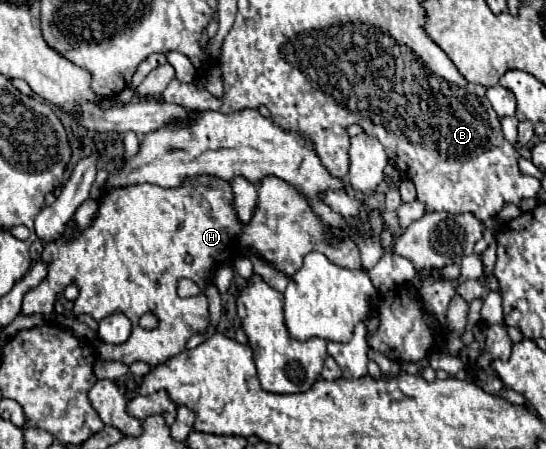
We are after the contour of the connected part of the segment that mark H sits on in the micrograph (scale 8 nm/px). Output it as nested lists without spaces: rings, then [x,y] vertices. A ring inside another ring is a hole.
[[[200,175],[196,179],[186,179],[180,187],[174,187],[174,189],[162,189],[162,187],[150,185],[150,183],[134,185],[128,189],[114,189],[98,201],[96,217],[92,219],[92,223],[86,229],[76,229],[74,221],[70,221],[66,231],[62,233],[62,237],[46,243],[42,261],[48,265],[48,277],[40,285],[36,285],[36,289],[30,289],[24,295],[22,315],[34,315],[34,313],[48,315],[50,303],[56,301],[56,295],[62,293],[68,285],[76,285],[80,289],[80,295],[74,301],[72,310],[74,315],[90,315],[92,319],[100,321],[106,315],[120,311],[120,313],[128,315],[132,321],[132,335],[128,337],[128,341],[122,345],[107,344],[106,357],[102,355],[100,359],[120,361],[124,365],[130,365],[134,361],[144,361],[148,365],[160,365],[160,363],[166,363],[168,359],[176,357],[178,353],[182,353],[186,349],[188,339],[192,335],[206,333],[208,325],[210,325],[208,297],[204,293],[186,297],[186,299],[180,299],[176,295],[176,287],[182,277],[192,279],[204,291],[204,287],[210,279],[212,267],[216,269],[218,265],[226,265],[228,261],[234,261],[234,257],[238,257],[238,255],[242,257],[248,251],[264,257],[264,261],[268,261],[276,271],[284,273],[286,277],[292,277],[292,273],[296,273],[296,269],[300,269],[304,255],[310,251],[316,251],[316,249],[340,267],[362,269],[358,245],[352,239],[344,239],[344,241],[340,241],[340,245],[332,245],[332,241],[324,241],[324,237],[328,237],[328,233],[336,235],[336,229],[330,225],[324,225],[318,219],[318,215],[312,211],[310,201],[298,189],[292,189],[292,185],[288,185],[286,181],[280,181],[278,177],[264,177],[264,181],[260,181],[258,205],[252,213],[252,219],[246,225],[236,215],[232,185],[228,181],[220,181],[218,177]],[[184,253],[190,253],[194,261],[186,263]],[[144,313],[152,313],[158,319],[158,325],[150,331],[142,329],[138,325],[138,319]]]

